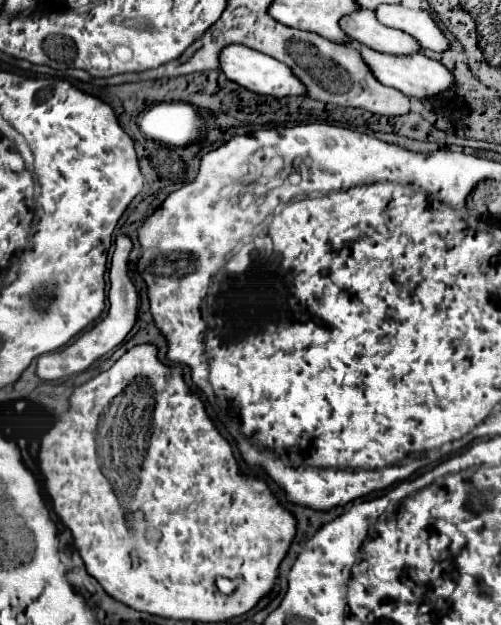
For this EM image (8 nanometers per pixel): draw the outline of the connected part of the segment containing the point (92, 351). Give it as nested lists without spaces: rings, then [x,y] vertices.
[[[121,234],[115,240],[115,252],[113,252],[113,260],[111,260],[111,270],[109,270],[109,280],[111,280],[111,288],[109,288],[109,314],[103,322],[95,324],[89,332],[81,334],[73,344],[61,348],[61,352],[51,352],[51,354],[43,354],[37,358],[37,378],[43,382],[55,382],[61,380],[65,376],[71,374],[79,374],[83,370],[87,370],[97,358],[101,358],[103,354],[107,354],[109,350],[113,350],[117,344],[121,344],[125,340],[125,336],[131,332],[131,328],[137,322],[137,308],[139,308],[139,294],[137,288],[133,286],[133,282],[129,280],[129,272],[127,272],[127,260],[129,260],[129,252],[133,250],[133,242],[129,236]]]

